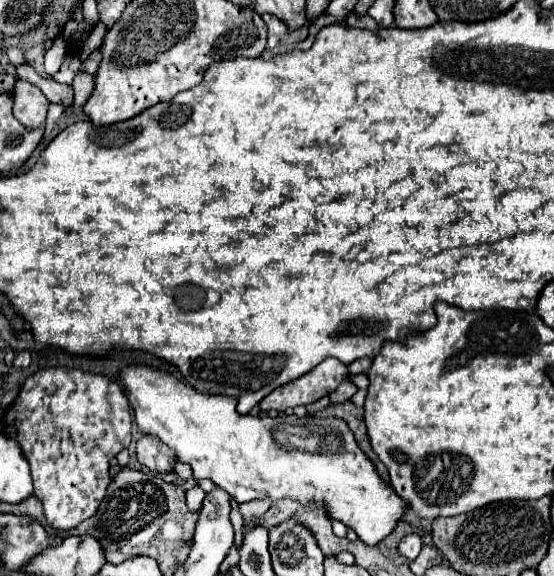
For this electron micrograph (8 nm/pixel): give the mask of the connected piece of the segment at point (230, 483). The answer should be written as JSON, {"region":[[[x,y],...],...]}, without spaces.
{"region":[[[127,364],[119,374],[119,382],[133,408],[139,432],[145,436],[157,436],[177,454],[177,460],[187,462],[193,468],[193,476],[197,480],[213,480],[239,504],[261,496],[267,496],[273,502],[279,498],[293,498],[299,502],[315,500],[317,504],[325,502],[329,518],[341,520],[345,526],[351,526],[357,536],[369,546],[381,542],[395,528],[405,512],[405,502],[395,494],[391,486],[387,486],[379,478],[373,464],[361,452],[343,420],[319,420],[311,416],[297,418],[295,414],[279,414],[275,418],[257,418],[249,414],[243,416],[235,410],[235,398],[201,394],[179,382],[171,372],[147,364]]]}

